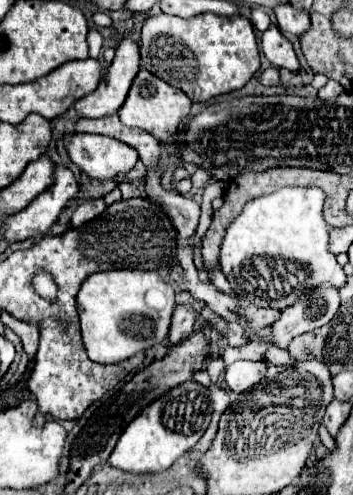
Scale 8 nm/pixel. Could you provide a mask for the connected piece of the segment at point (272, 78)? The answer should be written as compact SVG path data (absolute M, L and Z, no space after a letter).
M269 67L269 69L265 69L261 75L259 75L259 81L261 81L261 85L265 85L265 87L271 87L271 85L279 85L279 71L275 69L275 67Z

